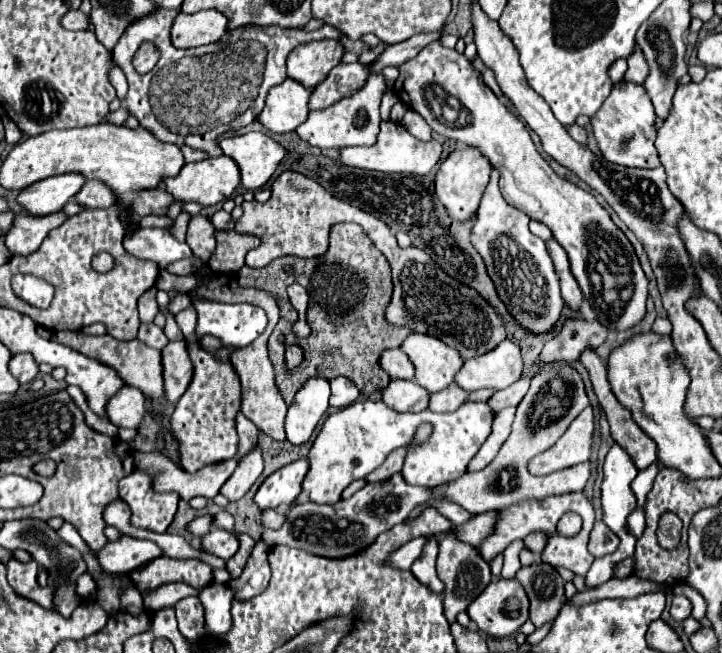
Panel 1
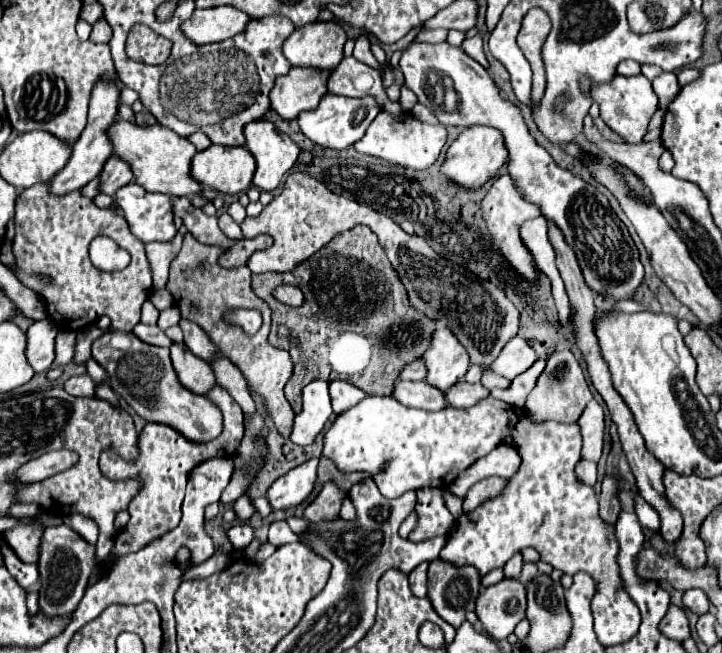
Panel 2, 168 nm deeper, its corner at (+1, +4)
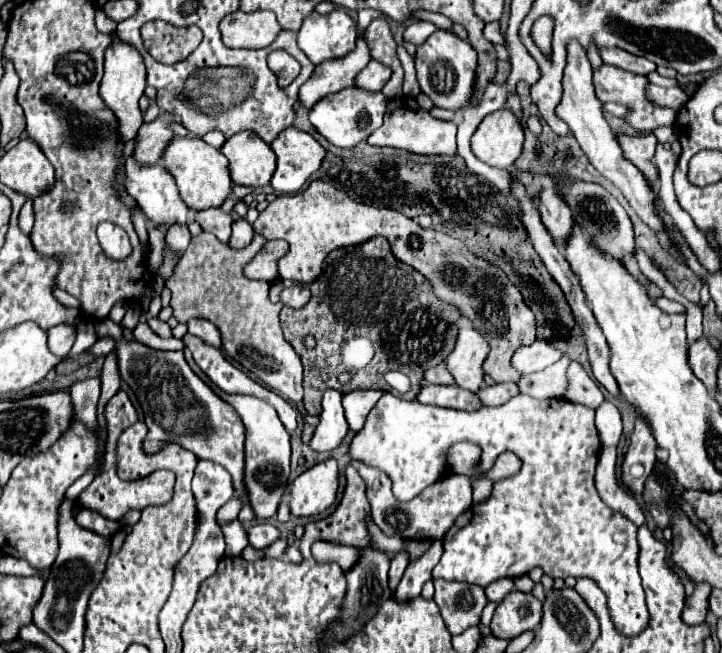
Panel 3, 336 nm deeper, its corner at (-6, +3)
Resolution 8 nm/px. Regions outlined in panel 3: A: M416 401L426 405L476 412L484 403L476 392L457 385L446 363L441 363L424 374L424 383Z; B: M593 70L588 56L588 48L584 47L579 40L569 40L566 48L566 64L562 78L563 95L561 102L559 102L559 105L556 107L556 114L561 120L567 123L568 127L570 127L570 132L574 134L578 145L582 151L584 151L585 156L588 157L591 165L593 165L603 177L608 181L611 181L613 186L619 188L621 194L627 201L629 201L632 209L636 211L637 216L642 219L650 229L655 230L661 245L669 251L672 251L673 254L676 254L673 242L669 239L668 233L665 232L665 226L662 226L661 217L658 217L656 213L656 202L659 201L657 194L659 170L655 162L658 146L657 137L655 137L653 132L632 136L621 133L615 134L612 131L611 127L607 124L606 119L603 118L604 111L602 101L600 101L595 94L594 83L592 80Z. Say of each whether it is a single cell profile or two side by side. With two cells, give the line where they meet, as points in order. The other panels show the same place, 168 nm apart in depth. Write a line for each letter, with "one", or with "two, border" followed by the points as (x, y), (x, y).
A: two, border (424, 383), (440, 384), (455, 384)
B: two, border (616, 134), (615, 137), (623, 157), (640, 173), (656, 193)

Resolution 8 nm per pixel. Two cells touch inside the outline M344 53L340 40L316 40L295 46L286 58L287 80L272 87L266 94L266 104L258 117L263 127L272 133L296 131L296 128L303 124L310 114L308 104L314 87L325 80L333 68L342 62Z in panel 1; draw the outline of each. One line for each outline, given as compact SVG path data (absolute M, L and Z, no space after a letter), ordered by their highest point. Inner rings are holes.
M324 39L298 44L287 55L287 75L304 87L317 87L342 62L344 53L340 40Z
M287 77L282 84L272 87L266 94L266 104L259 113L258 121L272 133L288 133L307 120L308 104L314 88L304 87Z

